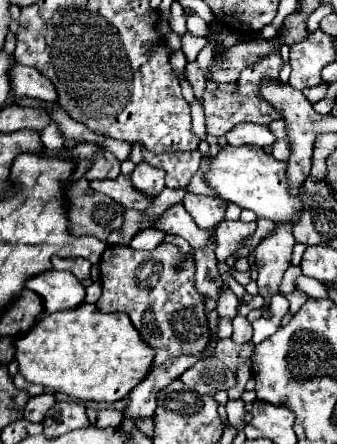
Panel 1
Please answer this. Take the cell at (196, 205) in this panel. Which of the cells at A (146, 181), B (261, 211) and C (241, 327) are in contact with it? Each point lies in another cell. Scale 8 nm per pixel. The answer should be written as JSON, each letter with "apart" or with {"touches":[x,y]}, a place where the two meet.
{"A":"apart","B":{"touches":[222,198]},"C":"apart"}

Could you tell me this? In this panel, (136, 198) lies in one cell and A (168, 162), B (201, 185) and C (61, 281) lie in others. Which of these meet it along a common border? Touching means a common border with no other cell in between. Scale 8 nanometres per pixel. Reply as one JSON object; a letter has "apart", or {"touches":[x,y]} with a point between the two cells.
{"A":"apart","B":"apart","C":"apart"}

